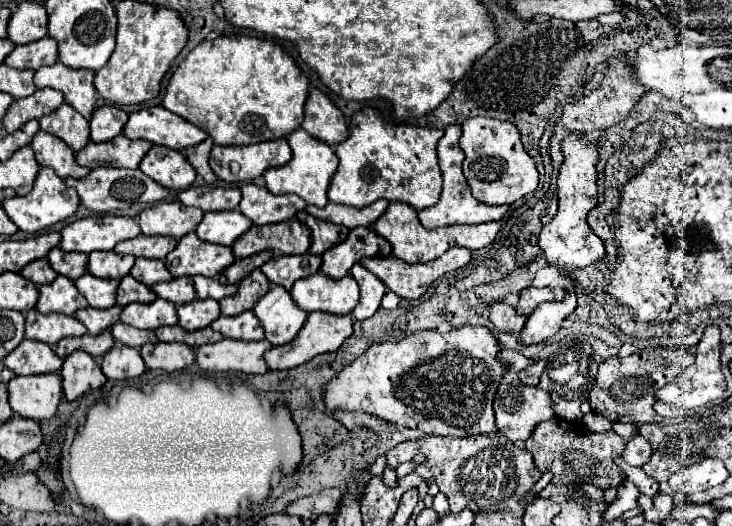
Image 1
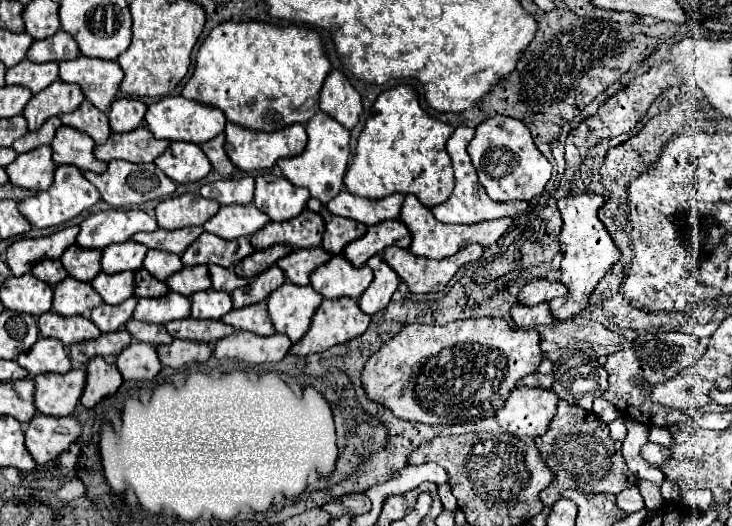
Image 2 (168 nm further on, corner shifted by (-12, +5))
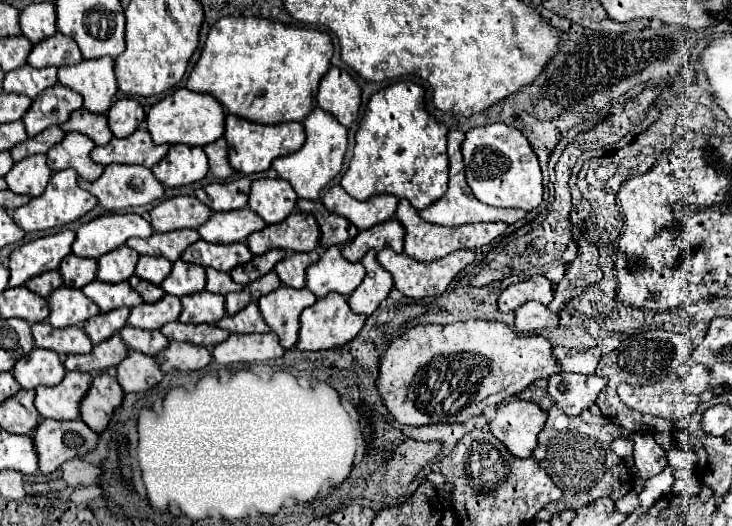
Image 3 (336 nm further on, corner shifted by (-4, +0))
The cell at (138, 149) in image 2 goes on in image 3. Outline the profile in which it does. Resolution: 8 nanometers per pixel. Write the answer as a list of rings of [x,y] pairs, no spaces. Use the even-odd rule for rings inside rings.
[[[138,128],[128,138],[112,138],[106,146],[96,146],[92,150],[92,160],[108,166],[108,164],[142,164],[146,168],[152,168],[158,164],[166,152],[168,144],[154,144],[148,130]]]

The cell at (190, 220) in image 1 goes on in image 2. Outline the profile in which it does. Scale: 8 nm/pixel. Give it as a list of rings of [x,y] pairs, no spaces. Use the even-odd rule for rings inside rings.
[[[194,193],[170,197],[156,205],[156,221],[164,229],[180,229],[190,225],[204,225],[218,211],[218,203]]]

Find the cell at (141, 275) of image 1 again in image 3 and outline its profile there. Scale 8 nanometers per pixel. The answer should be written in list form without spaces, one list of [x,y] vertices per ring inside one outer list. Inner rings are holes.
[[[140,256],[136,264],[136,276],[156,286],[162,284],[162,280],[170,274],[170,270],[172,270],[172,262],[162,256]]]

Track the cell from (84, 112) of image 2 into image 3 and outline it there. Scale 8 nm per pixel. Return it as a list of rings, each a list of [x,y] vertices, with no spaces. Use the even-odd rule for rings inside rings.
[[[78,108],[70,114],[70,118],[60,124],[64,132],[82,132],[94,140],[96,146],[104,146],[110,142],[112,132],[108,126],[108,116],[106,114],[94,114],[88,112],[86,108]]]

